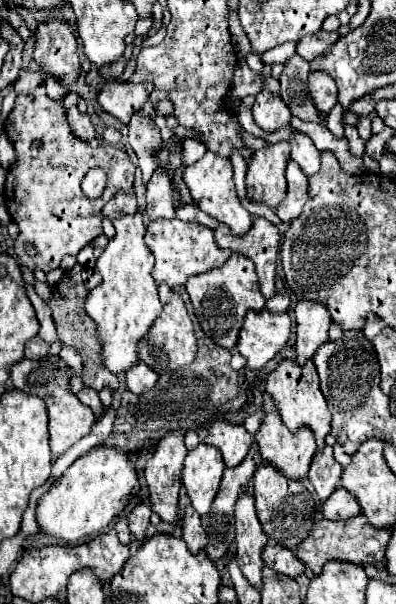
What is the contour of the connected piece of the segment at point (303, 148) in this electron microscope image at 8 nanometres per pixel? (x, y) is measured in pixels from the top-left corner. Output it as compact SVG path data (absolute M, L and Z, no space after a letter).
M293 129L293 135L289 139L291 143L291 159L299 163L299 167L311 177L319 171L321 163L319 163L319 149L315 147L313 139L303 133L303 131L297 131Z

